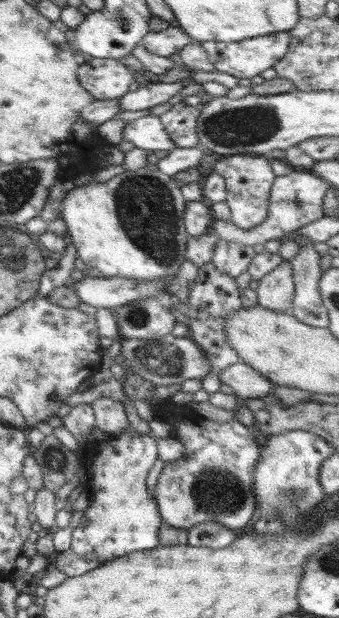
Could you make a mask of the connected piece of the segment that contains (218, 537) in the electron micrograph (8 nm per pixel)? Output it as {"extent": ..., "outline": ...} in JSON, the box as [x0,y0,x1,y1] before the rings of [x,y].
{"extent":[187,521,238,548],"outline":[[[209,521],[196,524],[188,530],[187,544],[207,548],[227,548],[235,542],[238,532]]]}

